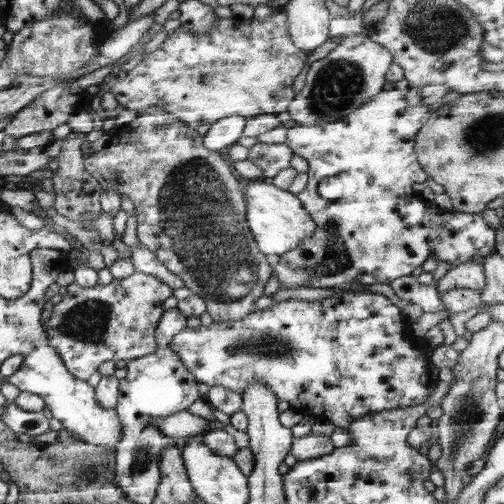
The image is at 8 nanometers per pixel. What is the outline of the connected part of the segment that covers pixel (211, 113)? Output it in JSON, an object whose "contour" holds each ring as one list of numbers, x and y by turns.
{"contour":[[276,7,265,20,218,18,213,30,194,36,178,27,162,43,162,48,143,56,125,76,117,78,110,91,126,110,136,113,156,107,172,114,184,125,198,129,199,126,215,124,228,116,254,116,286,113,295,98,292,84,302,70,308,56,291,40,287,29,285,7]]}

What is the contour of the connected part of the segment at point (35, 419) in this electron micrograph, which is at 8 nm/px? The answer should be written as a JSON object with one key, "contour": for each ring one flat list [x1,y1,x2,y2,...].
{"contour":[[14,402,5,408,3,421,17,433,28,434,34,440,38,440,38,437,50,428,49,418,43,411,26,412,22,406]]}

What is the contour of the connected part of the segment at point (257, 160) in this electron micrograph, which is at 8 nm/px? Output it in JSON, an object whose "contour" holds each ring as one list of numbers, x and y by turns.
{"contour":[[258,142,249,148,247,160,262,168,263,178,273,178,291,166,292,150,286,144,264,144]]}

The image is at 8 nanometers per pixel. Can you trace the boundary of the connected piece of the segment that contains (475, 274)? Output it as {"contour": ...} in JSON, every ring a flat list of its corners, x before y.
{"contour":[[476,262,468,264,458,264,450,268,438,281,432,282,439,294,452,290,453,288,469,288,482,290,486,284,484,268]]}

